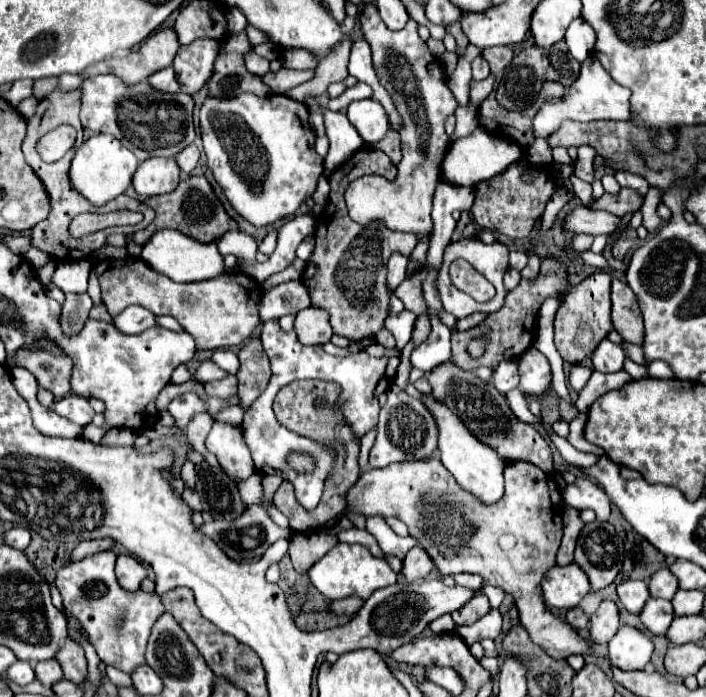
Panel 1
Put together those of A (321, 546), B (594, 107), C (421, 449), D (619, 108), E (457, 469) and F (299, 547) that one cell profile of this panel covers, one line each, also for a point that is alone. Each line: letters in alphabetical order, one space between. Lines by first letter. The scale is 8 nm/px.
A F
B D
C
E

